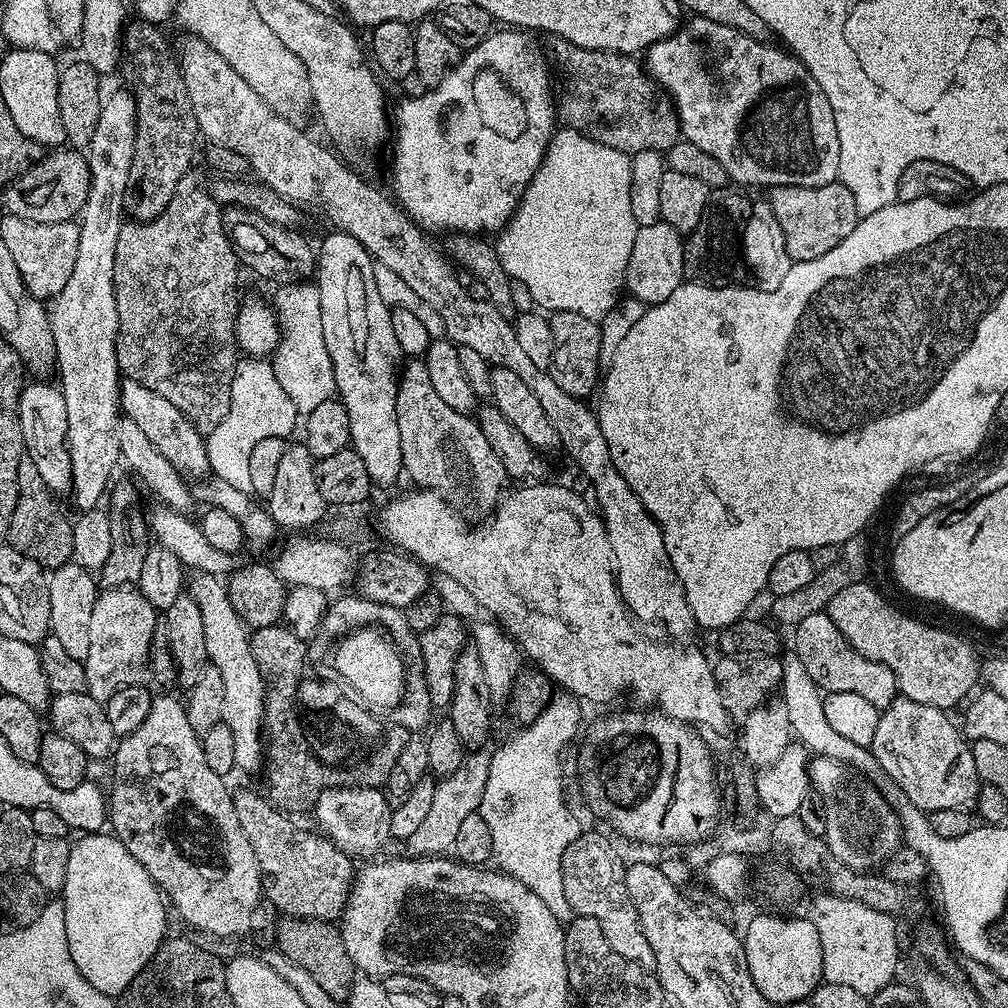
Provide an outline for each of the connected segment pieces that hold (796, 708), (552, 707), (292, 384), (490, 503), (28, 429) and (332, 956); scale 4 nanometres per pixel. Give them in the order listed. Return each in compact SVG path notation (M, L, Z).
M788 648L788 651L779 657L779 662L782 668L779 687L780 699L786 706L786 716L797 741L815 757L832 756L836 760L843 761L844 764L851 765L852 768L859 770L875 781L883 781L885 779L884 771L878 760L874 758L871 749L859 746L856 742L848 741L847 737L843 737L842 734L831 729L830 722L826 719L823 693L808 675L806 666L798 658L795 649Z
M571 694L553 695L550 703L544 710L521 730L517 736L512 736L496 753L491 753L488 762L488 777L486 788L482 790L480 817L490 826L490 838L492 839L492 854L499 871L508 873L522 886L526 886L542 898L550 914L561 922L572 919L574 913L572 907L566 902L565 891L562 890L562 872L560 862L566 846L581 835L582 828L576 825L574 817L568 813L564 805L564 796L560 793L560 756L559 752L571 742L577 739L581 731L580 707L581 701Z
M315 283L281 284L275 289L276 325L279 340L276 351L271 353L270 363L280 386L289 395L297 413L306 414L314 406L333 399L336 391L334 370L322 338L322 306Z
M420 358L409 359L407 363L399 369L396 386L396 421L398 442L402 442L403 475L409 476L416 483L413 485L417 489L436 492L457 510L464 507L468 508L470 515L480 516L476 518L491 517L505 491L504 483L509 479L502 462L498 462L494 450L490 450L490 442L486 442L486 434L482 434L479 423L471 415L450 410L450 406L446 406L446 402L438 398L434 386L430 383L427 363Z
M25 383L16 402L16 413L24 439L24 451L38 466L42 482L54 494L67 493L72 486L70 458L68 457L68 435L66 434L66 402L59 387L48 384Z
M290 916L279 921L275 947L287 960L306 970L326 994L340 998L352 987L354 965L350 954L346 954L339 927L323 920L300 920L297 916Z

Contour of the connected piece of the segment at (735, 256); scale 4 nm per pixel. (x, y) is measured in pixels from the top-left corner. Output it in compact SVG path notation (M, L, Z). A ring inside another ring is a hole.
M732 186L711 189L708 207L702 210L702 218L696 229L687 233L684 240L684 274L689 281L697 284L711 284L713 288L730 288L741 283L746 276L746 265L740 250L740 234L744 227L744 219L750 214L753 201L743 196L743 191Z

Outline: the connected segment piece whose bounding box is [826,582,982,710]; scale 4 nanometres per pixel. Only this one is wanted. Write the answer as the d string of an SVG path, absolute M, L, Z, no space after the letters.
M868 582L838 590L838 594L830 598L826 611L834 626L838 626L842 638L846 638L858 654L882 662L882 666L890 666L899 695L926 706L952 710L960 699L963 701L977 687L976 680L978 684L982 668L978 660L976 664L971 646L962 637L944 628L931 628L899 612L894 605L887 604Z

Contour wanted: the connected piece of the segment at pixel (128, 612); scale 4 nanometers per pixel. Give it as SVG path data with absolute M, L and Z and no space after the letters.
M125 586L123 588L106 588L97 595L94 610L90 610L90 650L86 650L83 660L86 682L84 683L88 695L95 700L107 702L119 688L131 684L144 684L149 675L149 652L151 650L152 635L158 625L158 612L150 602L140 593L139 587Z

